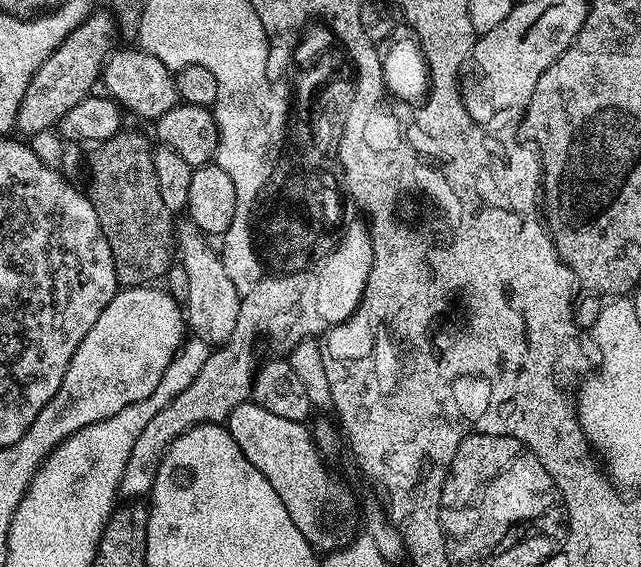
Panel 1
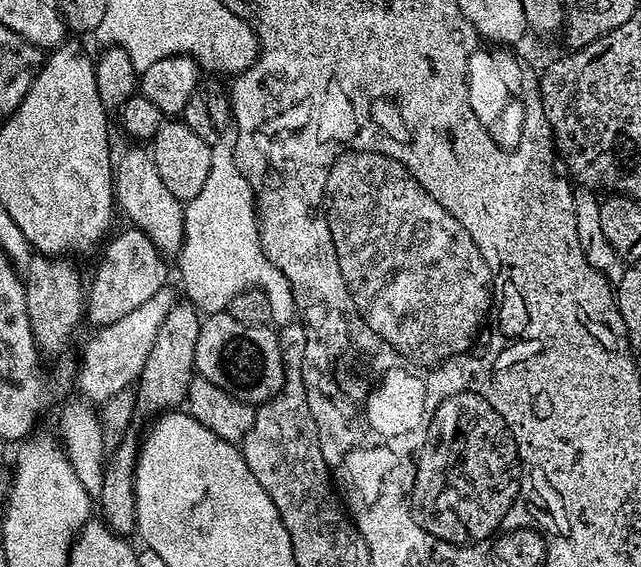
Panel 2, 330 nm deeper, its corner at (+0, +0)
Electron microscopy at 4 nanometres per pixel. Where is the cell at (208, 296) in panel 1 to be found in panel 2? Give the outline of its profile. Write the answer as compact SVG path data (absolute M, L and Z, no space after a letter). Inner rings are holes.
M142 146L132 147L136 148L126 151L114 166L113 195L117 205L128 216L128 222L142 229L163 255L177 255L183 244L185 230L183 201L176 199L163 185L151 151Z

